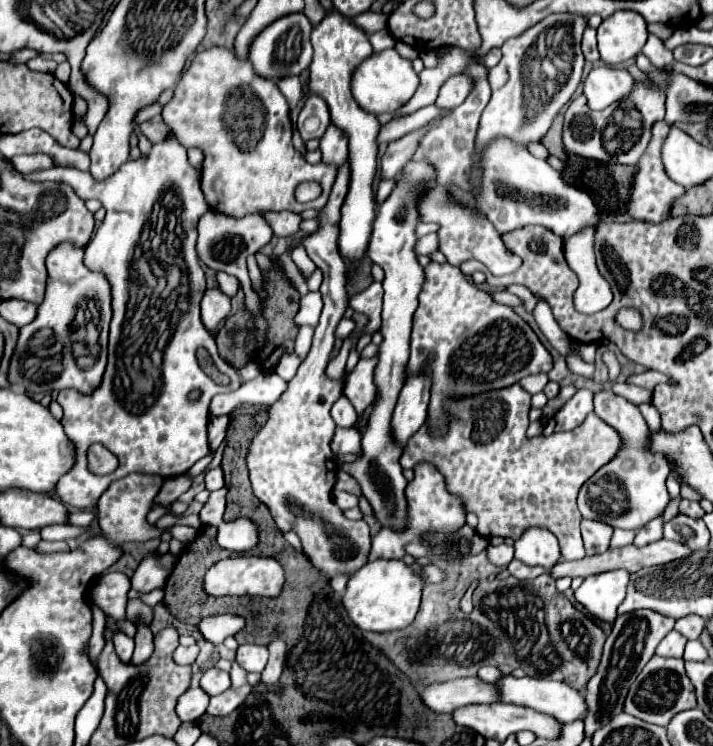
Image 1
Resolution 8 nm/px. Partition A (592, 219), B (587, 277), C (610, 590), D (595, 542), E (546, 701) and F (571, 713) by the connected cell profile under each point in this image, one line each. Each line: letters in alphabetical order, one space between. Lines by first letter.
A
B
C
D
E F

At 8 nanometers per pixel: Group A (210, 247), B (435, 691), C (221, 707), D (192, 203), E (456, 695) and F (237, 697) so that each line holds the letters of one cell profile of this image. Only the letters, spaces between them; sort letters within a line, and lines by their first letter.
A
B E
C F
D

